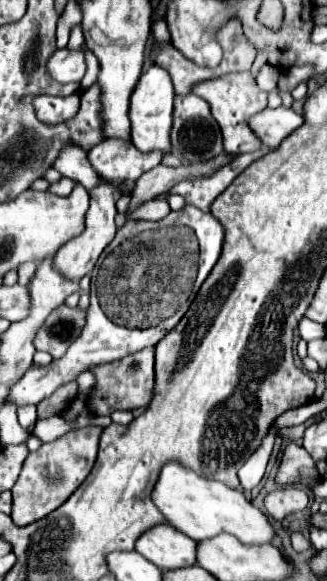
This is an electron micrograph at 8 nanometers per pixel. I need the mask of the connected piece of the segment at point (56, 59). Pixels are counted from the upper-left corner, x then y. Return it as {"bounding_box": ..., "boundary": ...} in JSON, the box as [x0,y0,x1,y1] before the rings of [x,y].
{"bounding_box":[48,47,84,83],"boundary":[[[84,47],[80,51],[56,49],[48,59],[48,75],[58,83],[80,83],[84,71]]]}

